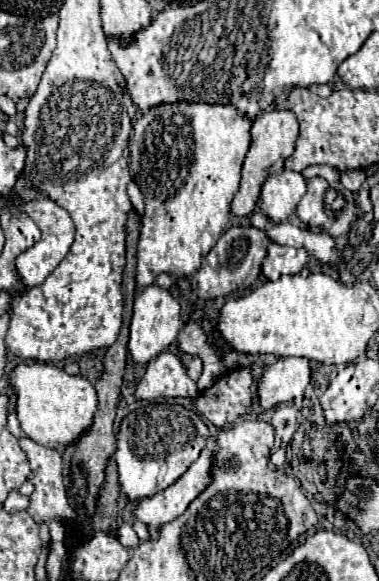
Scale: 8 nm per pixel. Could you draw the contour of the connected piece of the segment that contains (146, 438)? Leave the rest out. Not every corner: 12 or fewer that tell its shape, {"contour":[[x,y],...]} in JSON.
{"contour":[[149,403],[117,433],[121,491],[175,483],[209,429],[181,405]]}

